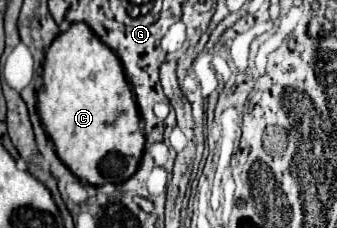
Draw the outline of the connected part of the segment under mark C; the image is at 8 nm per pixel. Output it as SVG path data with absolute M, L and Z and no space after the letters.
M77 22L47 48L41 78L43 86L37 92L39 116L63 164L79 180L87 180L93 186L129 180L139 168L145 134L141 132L139 108L117 54L85 22Z

